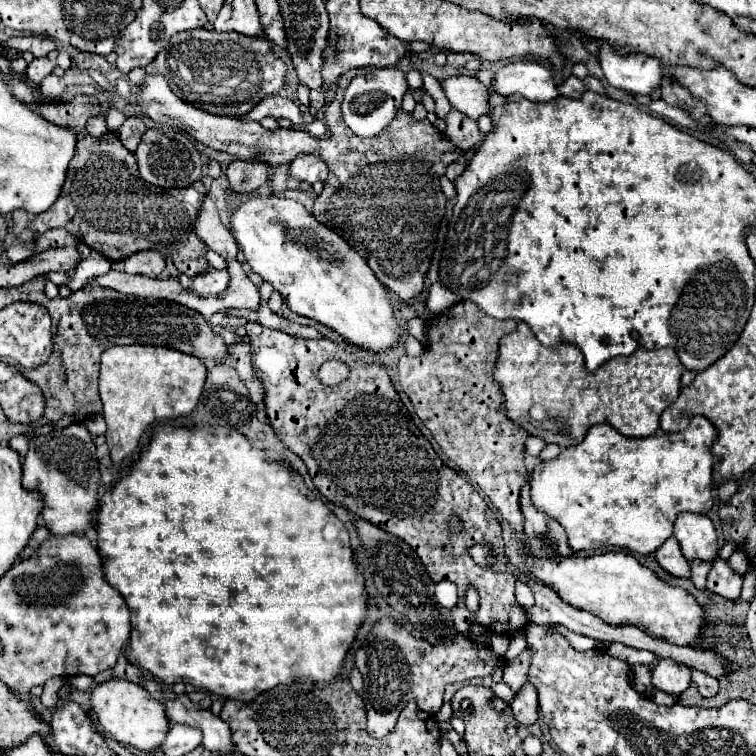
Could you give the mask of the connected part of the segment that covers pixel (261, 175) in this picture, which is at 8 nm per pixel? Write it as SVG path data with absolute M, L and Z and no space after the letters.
M236 160L228 166L226 170L230 188L228 192L244 196L254 192L260 184L264 184L268 180L268 164L264 162L256 162L256 160Z

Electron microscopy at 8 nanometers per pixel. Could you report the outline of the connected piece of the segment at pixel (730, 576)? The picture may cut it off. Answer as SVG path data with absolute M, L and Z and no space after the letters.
M716 558L716 562L712 564L712 570L708 574L706 588L710 592L722 596L722 598L738 600L740 598L740 588L742 588L742 578L732 572L732 568L728 566L726 560Z

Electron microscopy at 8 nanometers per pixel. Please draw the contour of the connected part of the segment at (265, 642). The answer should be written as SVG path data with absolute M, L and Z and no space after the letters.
M156 426L148 448L130 474L124 474L114 486L102 496L96 512L96 540L98 554L102 558L104 580L116 588L130 608L132 632L130 632L130 652L128 662L148 670L162 684L192 684L218 694L226 700L250 702L258 694L272 690L280 684L306 682L306 684L328 684L336 674L340 674L344 656L350 650L358 626L366 614L364 596L364 576L360 566L354 562L350 550L350 538L346 526L330 512L330 508L308 492L302 476L280 462L272 462L264 450L254 448L246 436L234 432L234 428L220 426Z

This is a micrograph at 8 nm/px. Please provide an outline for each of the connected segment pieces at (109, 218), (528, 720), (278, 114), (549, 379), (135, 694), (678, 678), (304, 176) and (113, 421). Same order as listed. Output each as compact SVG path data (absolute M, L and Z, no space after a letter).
M76 96L68 104L32 106L50 122L74 126L80 140L56 204L42 214L12 212L14 234L20 240L36 240L46 230L66 228L72 236L84 240L84 244L88 244L92 250L98 250L114 262L124 260L138 250L158 250L162 256L170 254L178 270L186 276L196 276L208 270L210 264L204 258L206 244L192 230L200 204L206 196L204 184L194 182L188 188L172 188L168 192L164 188L146 186L140 178L134 154L122 146L116 134L108 132L102 138L94 138L84 130L86 120L92 116L88 106L90 102L96 100L90 96Z
M526 684L520 694L512 700L512 712L516 716L516 720L520 722L520 726L532 726L538 720L538 696L536 696L536 688L532 684Z
M272 96L272 98L264 98L260 104L256 104L256 108L252 108L252 112L240 116L238 120L248 120L248 122L260 122L262 118L272 116L272 118L288 118L294 126L304 126L302 114L298 110L298 106L282 96Z
M518 322L518 328L500 340L500 356L496 360L494 380L504 392L506 412L512 422L520 424L528 434L544 438L548 444L570 448L584 440L592 424L620 424L620 432L630 438L646 438L656 434L660 428L660 414L676 400L680 392L682 372L684 366L672 348L638 348L632 356L612 358L596 372L588 372L582 360L582 352L576 346L558 344L554 348L544 348L532 330L524 322Z
M108 680L100 684L96 690L92 690L90 700L92 700L94 714L98 716L98 722L106 732L106 736L144 754L156 754L160 750L164 736L168 734L170 722L166 718L164 704L152 698L146 688L128 680Z
M666 658L660 660L654 666L654 688L672 694L672 696L680 696L688 686L690 686L690 668L684 664L676 664L674 660Z
M308 154L308 156L298 156L292 166L290 166L290 176L294 180L304 180L304 182L326 182L328 180L328 166L322 158Z
M110 346L100 360L100 398L104 404L104 420L106 420L106 444L112 456L112 462L118 466L126 456L134 452L138 446L138 440L144 432L146 426L166 420L166 418L178 418L190 414L204 390L204 380L206 380L206 368L204 364L188 354L182 354L172 348L164 346Z

